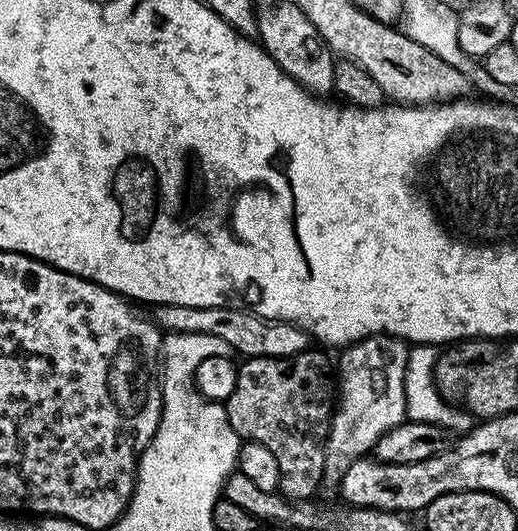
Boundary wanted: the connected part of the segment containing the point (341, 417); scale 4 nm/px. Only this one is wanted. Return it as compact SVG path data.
M376 334L375 337L367 337L353 343L340 353L341 360L337 362L337 403L329 423L329 433L333 435L333 442L328 439L325 442L325 455L329 458L329 476L325 479L326 483L340 483L345 470L352 462L368 455L388 430L406 421L405 378L409 352L410 347L404 339L389 334Z

